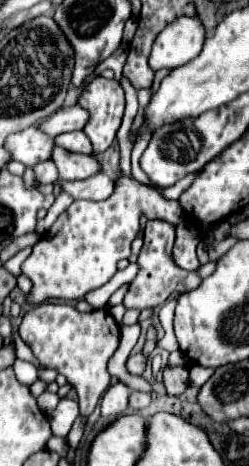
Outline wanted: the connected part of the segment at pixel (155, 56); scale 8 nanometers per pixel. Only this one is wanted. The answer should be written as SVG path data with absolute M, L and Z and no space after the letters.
M181 17L167 25L151 47L149 67L157 73L159 69L175 69L189 63L201 53L205 29L199 17Z

